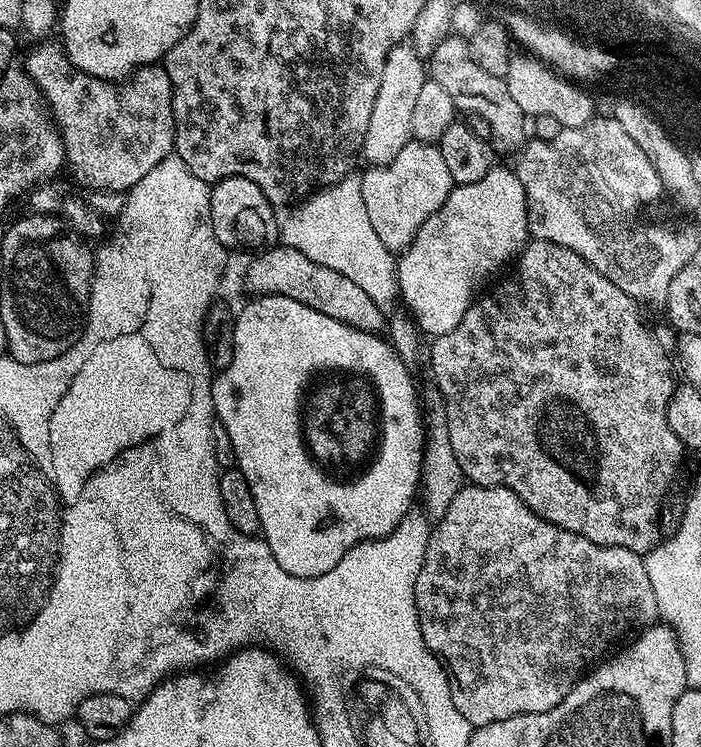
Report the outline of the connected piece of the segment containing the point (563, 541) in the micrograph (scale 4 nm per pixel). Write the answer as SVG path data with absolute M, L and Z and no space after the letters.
M499 486L461 488L454 502L450 502L444 517L431 529L424 565L414 586L416 613L420 615L422 638L450 677L454 706L457 707L458 714L462 714L462 718L466 718L466 722L471 724L473 729L477 729L511 716L545 712L558 706L558 702L562 702L566 694L570 694L570 690L585 675L586 669L601 659L600 651L607 644L622 639L627 632L635 633L657 623L654 591L646 574L644 559L641 553L631 552L625 548L607 548L590 542L576 532L559 528L556 524L531 512L508 488Z

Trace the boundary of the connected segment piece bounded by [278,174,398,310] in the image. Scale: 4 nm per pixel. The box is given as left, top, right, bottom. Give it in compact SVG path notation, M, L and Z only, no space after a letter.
M349 174L337 184L329 184L311 193L297 212L279 221L278 236L283 247L297 248L306 254L306 258L330 266L330 270L338 270L338 274L346 274L350 282L362 286L362 290L374 298L377 306L391 310L398 304L397 261L370 223L366 202L362 202L360 182L359 175Z

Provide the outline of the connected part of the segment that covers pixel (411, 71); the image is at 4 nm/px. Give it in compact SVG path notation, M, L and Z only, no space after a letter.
M408 42L394 45L384 69L380 71L378 98L374 102L374 110L370 114L370 126L366 130L362 149L363 159L372 160L368 162L390 161L396 157L398 150L402 150L402 146L406 146L413 139L411 130L413 107L425 79L426 64L415 47Z

